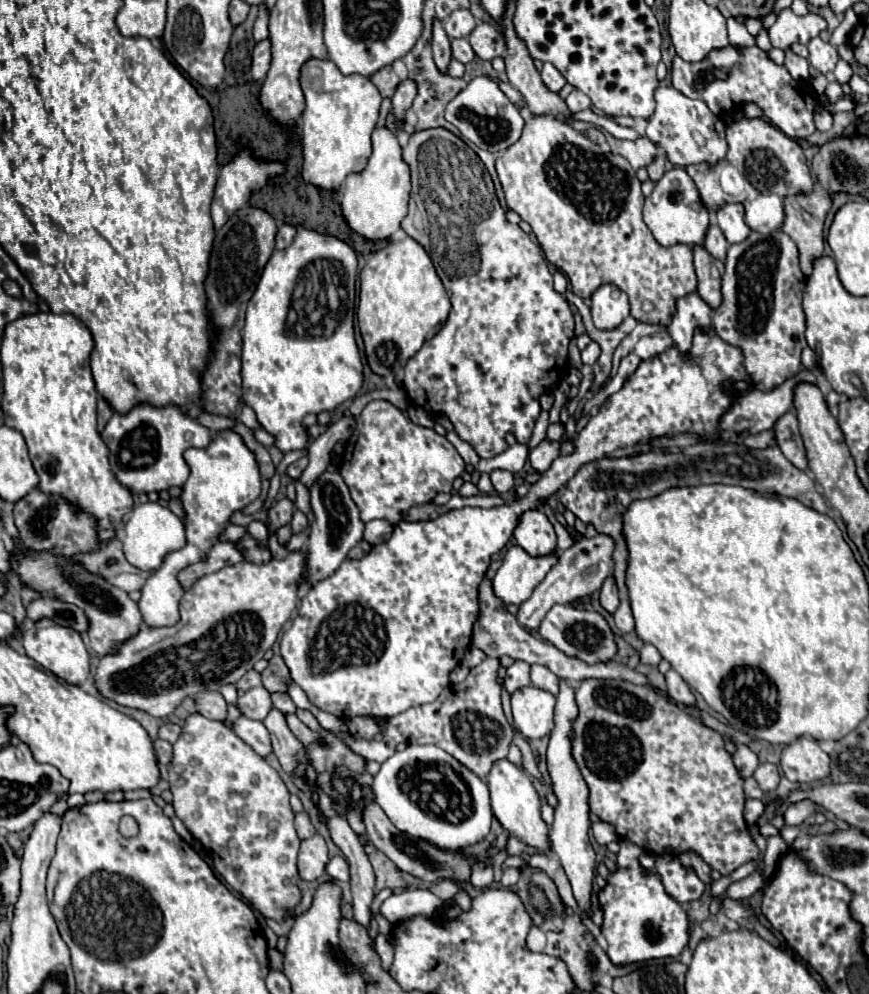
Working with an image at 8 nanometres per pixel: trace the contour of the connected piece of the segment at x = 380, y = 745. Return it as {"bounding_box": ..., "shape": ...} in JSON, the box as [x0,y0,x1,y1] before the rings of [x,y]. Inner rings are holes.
{"bounding_box":[288,657,514,779],"shape":[[[488,657],[484,663],[470,669],[470,673],[464,681],[464,687],[462,687],[462,683],[450,685],[442,691],[442,695],[434,703],[412,707],[404,713],[390,717],[382,741],[368,741],[368,739],[356,739],[352,735],[344,735],[342,733],[342,719],[336,719],[334,715],[324,713],[318,707],[314,707],[308,701],[306,693],[294,681],[288,683],[288,695],[296,703],[296,707],[310,709],[324,729],[330,729],[336,735],[342,735],[346,745],[352,751],[356,751],[358,755],[362,755],[366,761],[384,763],[396,751],[398,743],[404,743],[404,745],[436,745],[436,747],[444,749],[446,753],[450,753],[454,759],[458,759],[464,767],[474,771],[480,779],[486,779],[486,775],[490,773],[490,767],[498,759],[506,759],[508,749],[510,749],[512,739],[514,739],[514,729],[506,721],[502,705],[500,705],[498,667],[500,667],[500,661]]]}

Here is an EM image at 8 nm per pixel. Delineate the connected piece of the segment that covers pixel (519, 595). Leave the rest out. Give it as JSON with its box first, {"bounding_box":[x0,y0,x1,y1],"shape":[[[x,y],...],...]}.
{"bounding_box":[492,545,558,603],"shape":[[[512,545],[504,555],[504,563],[492,579],[496,595],[506,603],[524,603],[536,585],[546,577],[546,573],[558,561],[558,553],[552,551],[544,557],[532,557],[522,547]]]}

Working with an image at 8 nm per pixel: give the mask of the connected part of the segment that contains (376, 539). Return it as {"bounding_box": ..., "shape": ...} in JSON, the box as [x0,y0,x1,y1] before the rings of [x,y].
{"bounding_box":[364,519,392,545],"shape":[[[374,519],[370,523],[366,523],[366,529],[364,529],[364,541],[368,541],[370,545],[378,545],[378,543],[384,543],[390,539],[392,535],[392,525],[384,519]]]}

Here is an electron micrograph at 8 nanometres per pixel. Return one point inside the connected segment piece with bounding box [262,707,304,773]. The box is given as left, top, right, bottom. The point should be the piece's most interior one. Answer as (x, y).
(288, 749)

